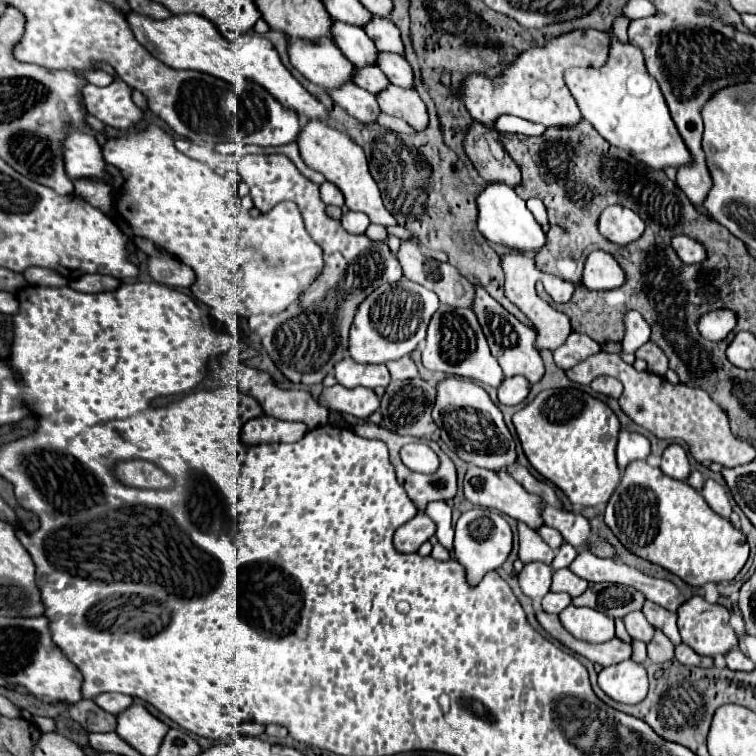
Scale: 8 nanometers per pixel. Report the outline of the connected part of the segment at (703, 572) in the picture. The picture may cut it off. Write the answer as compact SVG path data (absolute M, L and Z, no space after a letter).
M638 460L626 466L622 474L622 482L618 484L612 498L606 504L604 522L614 532L614 536L624 544L624 548L628 548L634 556L640 556L656 566L662 566L664 570L676 574L686 584L696 588L708 582L734 580L748 560L750 548L748 548L746 536L740 530L736 530L726 518L722 520L706 504L706 500L696 490L692 490L692 486L688 486L686 482L676 482L674 478L668 478L660 468L650 466L646 460Z

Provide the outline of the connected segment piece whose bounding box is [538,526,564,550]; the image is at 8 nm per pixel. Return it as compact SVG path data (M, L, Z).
M542 526L542 528L538 530L538 534L542 536L542 540L544 540L552 550L558 550L558 548L560 548L560 544L564 542L564 540L560 538L560 532L552 530L550 526Z

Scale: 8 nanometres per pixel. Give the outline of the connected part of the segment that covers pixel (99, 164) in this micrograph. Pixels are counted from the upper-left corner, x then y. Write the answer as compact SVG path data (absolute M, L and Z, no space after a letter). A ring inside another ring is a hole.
M68 132L68 136L62 142L62 158L64 158L64 168L70 178L88 178L88 176L98 176L110 180L110 176L104 174L104 158L102 150L92 134L84 132Z

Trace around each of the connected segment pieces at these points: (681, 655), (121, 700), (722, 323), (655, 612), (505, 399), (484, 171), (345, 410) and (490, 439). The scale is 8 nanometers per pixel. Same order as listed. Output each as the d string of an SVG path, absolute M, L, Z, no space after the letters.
M680 644L676 646L676 660L684 666L712 666L714 660L712 658L704 658L700 654L696 654L690 646L686 644Z
M100 694L100 696L94 698L94 702L96 702L102 710L106 710L106 712L110 712L110 714L120 714L120 712L126 710L134 700L132 700L130 696L126 696L126 694Z
M716 310L712 314L706 314L698 322L700 334L704 334L704 338L708 338L712 342L724 340L728 336L728 332L734 330L734 326L736 326L736 316L730 310Z
M646 602L644 610L642 610L648 618L648 622L652 622L658 630L662 630L674 644L680 644L680 634L678 634L678 626L676 626L676 612L670 612L666 608L662 608L660 604L652 604Z
M520 376L506 378L498 388L498 400L504 406L518 406L528 398L528 394L530 394L530 382Z
M472 122L464 138L464 152L486 182L504 180L512 188L520 184L520 168L504 150L500 134L494 128Z
M340 384L324 388L320 394L320 404L324 404L328 410L336 410L340 414L352 414L356 418L368 418L374 414L380 406L378 396L374 390L368 388L356 388L348 390Z
M444 378L436 384L436 392L432 418L440 428L440 438L452 452L456 452L464 462L488 470L508 468L516 462L516 444L512 434L504 424L502 412L482 386L472 380Z

